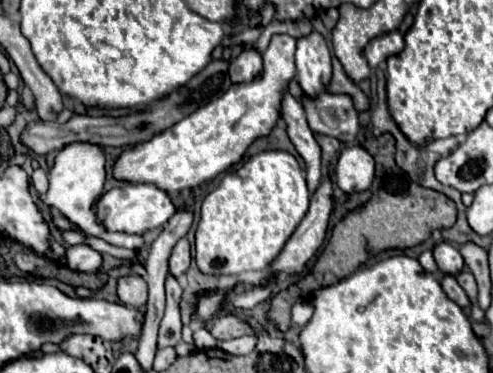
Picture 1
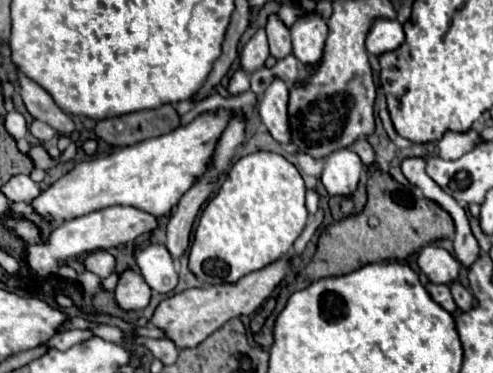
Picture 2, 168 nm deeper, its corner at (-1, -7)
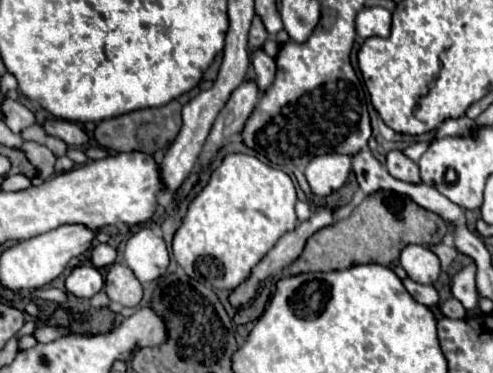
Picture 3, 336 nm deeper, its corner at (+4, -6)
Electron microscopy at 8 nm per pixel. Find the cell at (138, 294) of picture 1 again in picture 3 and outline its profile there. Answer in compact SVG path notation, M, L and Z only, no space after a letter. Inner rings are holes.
M113 263L113 267L109 269L105 277L105 293L111 301L121 303L123 307L135 307L143 297L141 283L133 275L133 271L129 271L129 267L121 263Z

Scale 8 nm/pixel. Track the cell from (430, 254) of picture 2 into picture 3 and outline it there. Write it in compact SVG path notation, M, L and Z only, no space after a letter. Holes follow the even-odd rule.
M407 245L401 251L399 263L407 271L409 279L423 285L435 283L441 271L437 255L429 247L423 247L423 245Z

